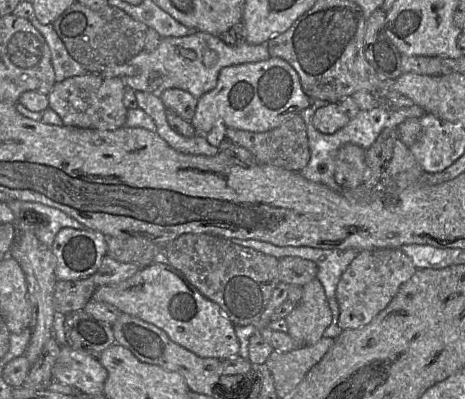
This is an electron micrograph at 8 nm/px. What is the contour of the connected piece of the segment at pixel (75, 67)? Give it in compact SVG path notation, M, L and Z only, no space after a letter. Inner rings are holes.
M34 16L29 21L44 37L49 47L55 82L87 74L86 69L70 56L64 43L56 34L53 24L43 25Z

